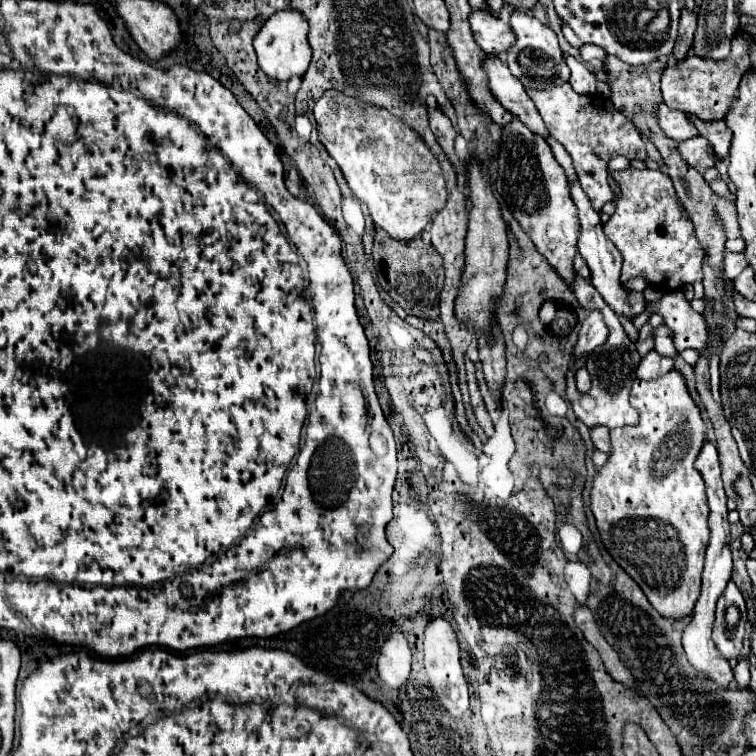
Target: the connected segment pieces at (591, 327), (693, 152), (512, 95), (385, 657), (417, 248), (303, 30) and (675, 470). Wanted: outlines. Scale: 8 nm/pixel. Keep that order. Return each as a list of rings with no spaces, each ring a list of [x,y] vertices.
[[[595,311],[595,313],[589,313],[587,319],[583,321],[581,329],[579,329],[579,337],[577,337],[577,343],[573,347],[573,365],[575,369],[581,369],[585,367],[585,355],[593,353],[593,349],[597,345],[603,345],[607,339],[607,327],[603,323],[603,317]]]
[[[701,135],[677,143],[677,151],[679,151],[681,159],[689,167],[697,169],[699,173],[713,167],[713,149],[711,149],[709,141],[705,141],[705,137],[701,137]]]
[[[495,55],[485,57],[481,67],[489,77],[489,91],[493,93],[493,97],[507,111],[517,113],[517,117],[529,129],[533,129],[533,133],[541,133],[543,137],[547,137],[547,129],[541,121],[541,115],[537,113],[533,101],[527,97],[523,85],[519,81],[515,81],[515,77],[509,73],[509,67],[505,63],[501,63],[501,59]]]
[[[393,633],[381,647],[379,663],[377,663],[377,675],[383,683],[389,683],[393,689],[401,687],[401,683],[407,681],[411,673],[411,649],[401,637],[401,633]]]
[[[381,227],[375,229],[373,241],[373,261],[377,271],[379,285],[389,293],[389,297],[399,303],[409,315],[421,319],[437,319],[439,317],[439,293],[443,287],[443,261],[435,247],[419,237],[411,241],[399,241],[389,237]]]
[[[277,11],[265,21],[261,31],[253,39],[259,67],[269,79],[289,81],[291,77],[303,77],[311,63],[311,49],[307,43],[307,23],[297,11]]]
[[[671,369],[653,381],[635,379],[631,405],[639,411],[639,423],[609,431],[609,459],[591,483],[591,511],[597,519],[601,541],[609,555],[637,581],[651,605],[671,619],[691,615],[701,589],[705,549],[709,543],[709,505],[705,481],[693,467],[707,439],[701,411],[689,395],[685,377]]]

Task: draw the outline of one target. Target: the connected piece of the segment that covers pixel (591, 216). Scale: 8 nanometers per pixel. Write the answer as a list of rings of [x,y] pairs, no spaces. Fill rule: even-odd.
[[[569,181],[569,191],[571,191],[571,197],[579,209],[579,225],[581,225],[581,235],[579,235],[579,253],[581,257],[585,259],[589,271],[591,271],[591,283],[593,287],[601,293],[601,297],[609,303],[611,309],[615,309],[617,313],[625,315],[627,319],[633,319],[635,315],[641,313],[641,305],[645,305],[643,301],[643,295],[641,293],[625,293],[625,289],[621,287],[621,281],[619,281],[619,271],[621,271],[621,253],[615,249],[615,245],[605,237],[603,233],[603,223],[601,223],[601,217],[599,217],[599,211],[593,209],[589,197],[585,195],[585,191],[581,189],[579,181]]]

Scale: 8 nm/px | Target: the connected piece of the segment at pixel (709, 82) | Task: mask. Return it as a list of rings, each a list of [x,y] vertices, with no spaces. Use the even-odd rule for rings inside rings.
[[[739,31],[731,41],[731,55],[727,59],[715,61],[715,59],[689,55],[685,61],[679,61],[677,65],[667,67],[661,77],[661,93],[663,93],[663,101],[667,103],[667,107],[701,117],[705,121],[723,119],[729,109],[729,101],[733,101],[733,97],[737,95],[741,73],[745,73],[745,69],[749,69],[751,65],[749,41],[751,37]]]

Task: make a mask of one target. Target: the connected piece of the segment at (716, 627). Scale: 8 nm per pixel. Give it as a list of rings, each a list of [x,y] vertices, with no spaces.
[[[729,581],[725,593],[717,601],[715,623],[713,623],[713,643],[721,657],[739,657],[743,649],[747,627],[747,607],[741,591],[733,581]]]

